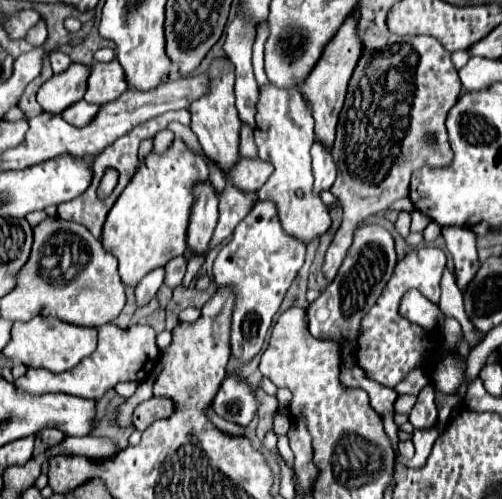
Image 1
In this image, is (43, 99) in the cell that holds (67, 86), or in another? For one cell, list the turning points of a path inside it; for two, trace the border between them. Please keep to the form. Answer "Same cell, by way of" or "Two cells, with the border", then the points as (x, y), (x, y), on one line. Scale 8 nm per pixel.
Same cell, by way of (56, 98)

